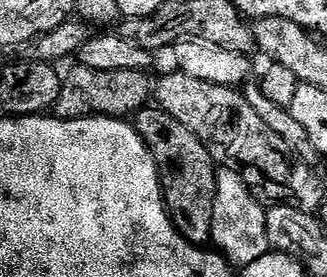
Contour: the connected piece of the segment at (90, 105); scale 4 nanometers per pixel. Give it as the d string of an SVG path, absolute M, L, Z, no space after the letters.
M78 65L72 67L68 75L62 76L61 93L53 108L56 119L90 119L92 117L123 119L142 111L152 98L153 83L146 71L101 73L97 69L88 67Z

